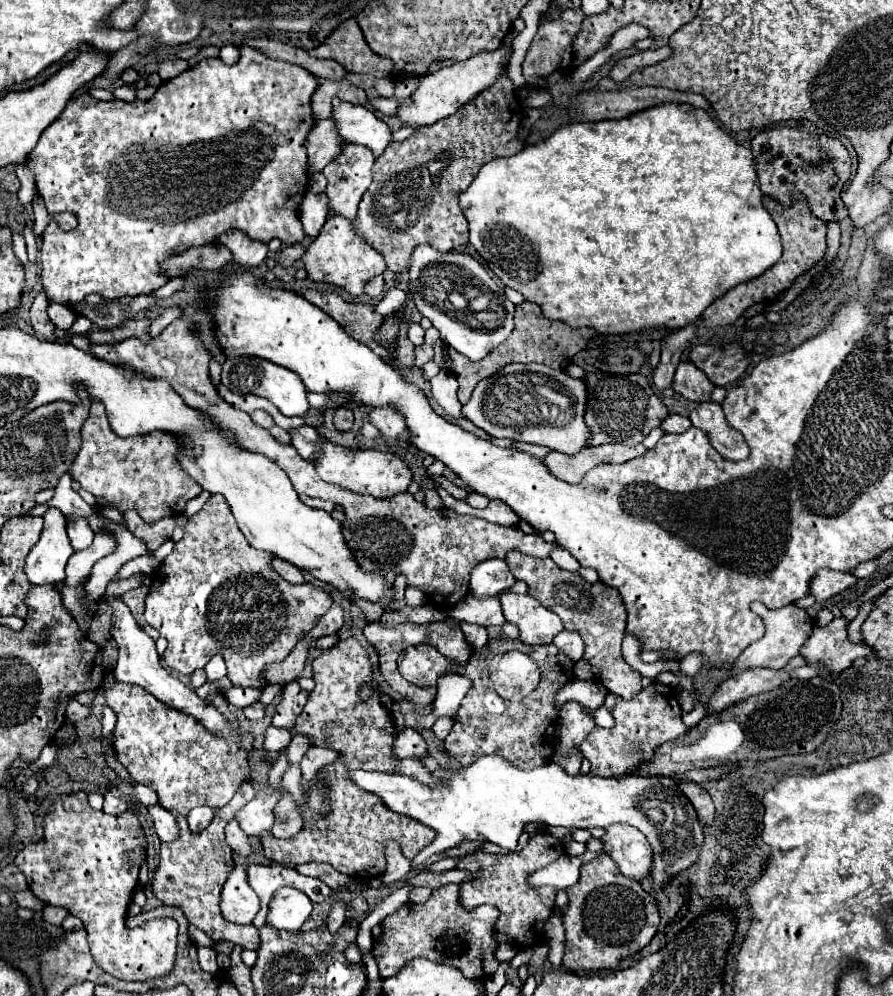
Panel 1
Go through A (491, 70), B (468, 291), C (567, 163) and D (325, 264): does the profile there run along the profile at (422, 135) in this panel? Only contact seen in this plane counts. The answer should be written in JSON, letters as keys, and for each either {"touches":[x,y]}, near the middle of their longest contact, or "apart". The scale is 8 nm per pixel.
{"A":{"touches":[462,104]},"B":{"touches":[432,247]},"C":{"touches":[471,182]},"D":{"touches":[369,244]}}

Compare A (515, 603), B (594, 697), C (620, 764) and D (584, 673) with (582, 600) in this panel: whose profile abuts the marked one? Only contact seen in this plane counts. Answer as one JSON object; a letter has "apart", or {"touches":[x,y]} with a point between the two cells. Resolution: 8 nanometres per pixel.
{"A":{"touches":[547,608]},"B":{"touches":[602,683]},"C":{"touches":[625,698]},"D":{"touches":[591,666]}}

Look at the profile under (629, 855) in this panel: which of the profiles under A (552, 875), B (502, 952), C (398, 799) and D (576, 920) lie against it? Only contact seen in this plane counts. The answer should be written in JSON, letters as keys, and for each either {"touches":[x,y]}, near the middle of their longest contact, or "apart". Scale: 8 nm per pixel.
{"A":"apart","B":"apart","C":{"touches":[642,833]},"D":{"touches":[618,868]}}

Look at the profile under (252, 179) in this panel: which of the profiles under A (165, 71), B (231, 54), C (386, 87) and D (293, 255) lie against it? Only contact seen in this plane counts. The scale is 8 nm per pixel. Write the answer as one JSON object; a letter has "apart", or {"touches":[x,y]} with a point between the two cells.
{"A":{"touches":[176,76]},"B":{"touches":[231,64]},"C":"apart","D":{"touches":[295,243]}}

